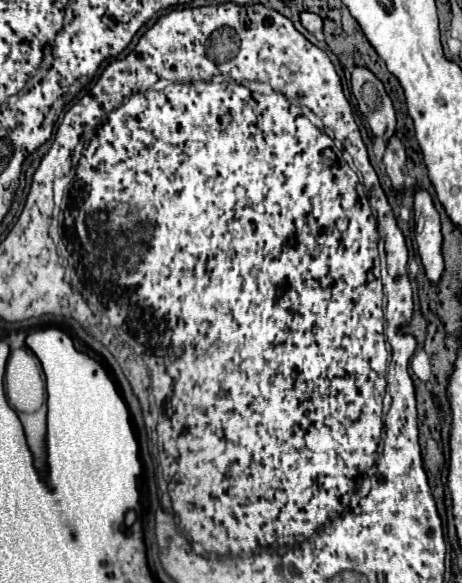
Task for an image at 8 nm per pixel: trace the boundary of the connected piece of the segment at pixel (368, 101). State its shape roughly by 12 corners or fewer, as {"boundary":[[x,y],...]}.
{"boundary":[[352,70],[352,92],[374,136],[388,142],[396,112],[382,82]]}

